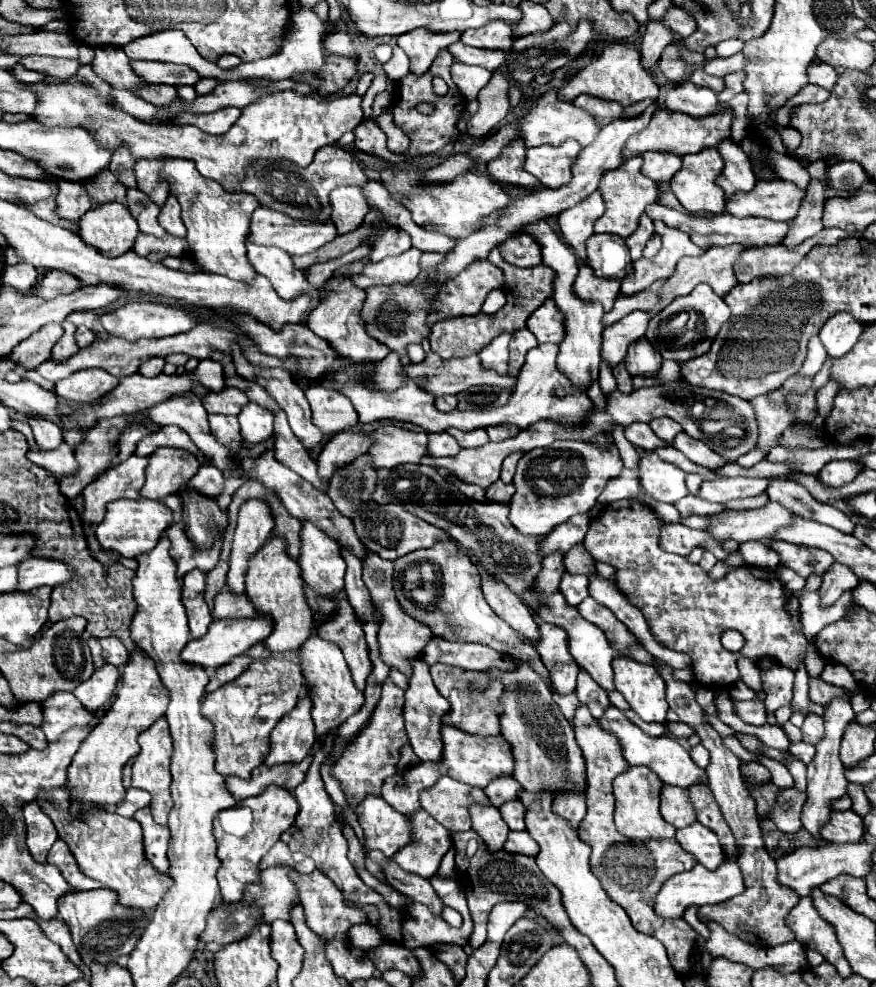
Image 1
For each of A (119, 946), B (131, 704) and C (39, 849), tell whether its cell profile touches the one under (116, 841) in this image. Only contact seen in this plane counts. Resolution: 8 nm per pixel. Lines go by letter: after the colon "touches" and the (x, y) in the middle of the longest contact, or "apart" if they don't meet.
A: touches (123, 903)
B: touches (82, 809)
C: touches (48, 816)

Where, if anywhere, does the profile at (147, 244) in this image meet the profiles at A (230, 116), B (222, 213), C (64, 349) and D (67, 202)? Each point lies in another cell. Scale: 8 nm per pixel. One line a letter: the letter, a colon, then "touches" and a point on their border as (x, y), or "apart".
A: apart
B: touches (187, 244)
C: apart
D: apart

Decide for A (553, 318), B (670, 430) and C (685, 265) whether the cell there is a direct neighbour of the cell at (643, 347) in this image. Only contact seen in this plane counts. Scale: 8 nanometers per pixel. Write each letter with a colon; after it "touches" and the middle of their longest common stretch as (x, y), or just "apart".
A: apart
B: apart
C: apart

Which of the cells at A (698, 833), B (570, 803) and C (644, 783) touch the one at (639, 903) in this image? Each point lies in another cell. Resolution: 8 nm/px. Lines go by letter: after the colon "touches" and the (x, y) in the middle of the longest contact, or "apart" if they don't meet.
A: touches (685, 850)
B: touches (585, 812)
C: touches (643, 840)

